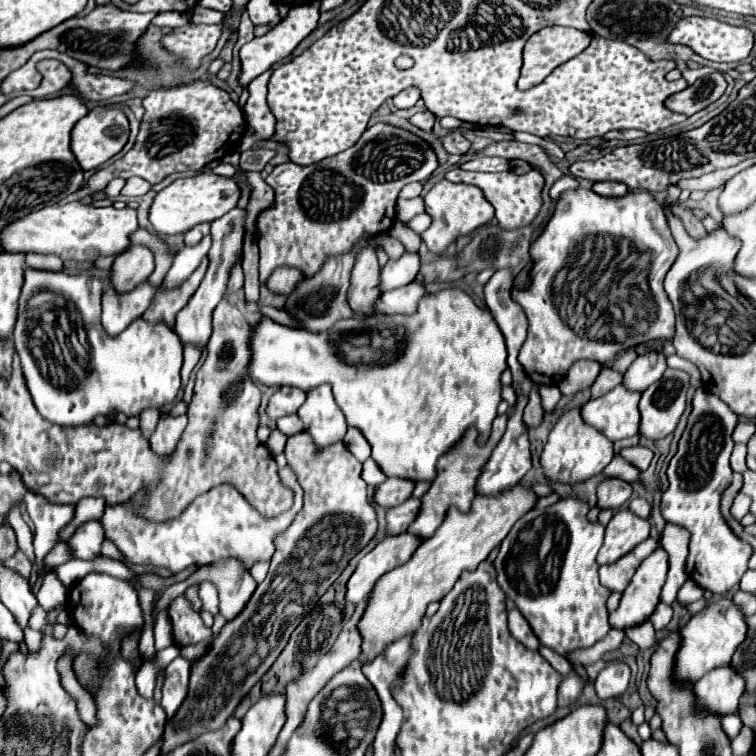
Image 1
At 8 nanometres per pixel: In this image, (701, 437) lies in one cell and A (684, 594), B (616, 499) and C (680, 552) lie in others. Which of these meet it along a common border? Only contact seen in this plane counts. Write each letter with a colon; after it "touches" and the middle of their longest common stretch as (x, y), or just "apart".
A: touches (696, 583)
B: apart
C: touches (688, 543)

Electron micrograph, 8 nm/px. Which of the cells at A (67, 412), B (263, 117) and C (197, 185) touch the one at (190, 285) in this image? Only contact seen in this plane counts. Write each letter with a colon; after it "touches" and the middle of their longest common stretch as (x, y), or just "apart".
A: touches (157, 323)
B: apart
C: apart

